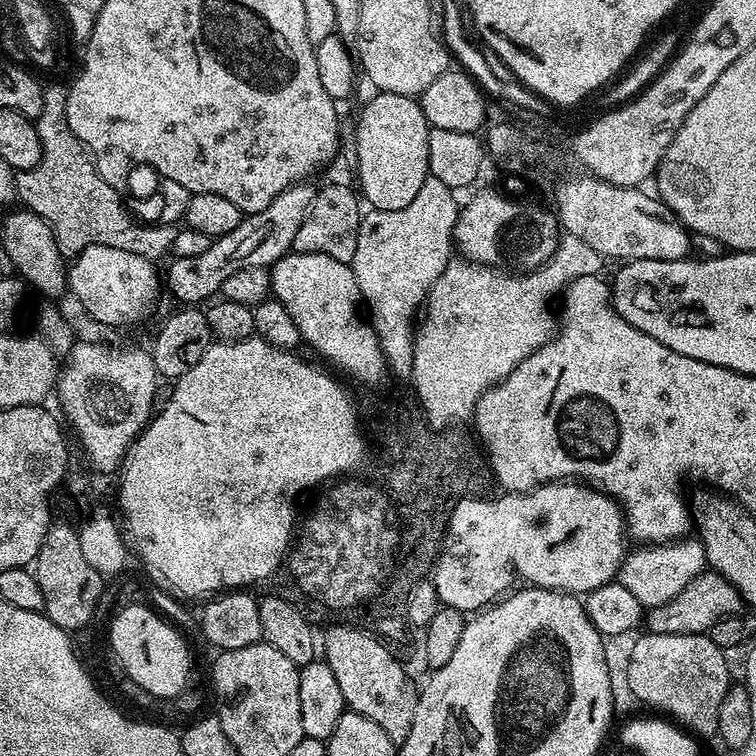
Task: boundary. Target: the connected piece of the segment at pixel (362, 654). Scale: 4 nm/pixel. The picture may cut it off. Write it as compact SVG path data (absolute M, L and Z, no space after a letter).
M332 628L322 636L322 656L330 670L334 670L345 705L362 714L362 718L370 718L370 722L382 726L392 744L398 746L406 742L406 734L410 734L410 726L414 726L418 688L412 685L407 670L396 661L395 654L360 628Z

